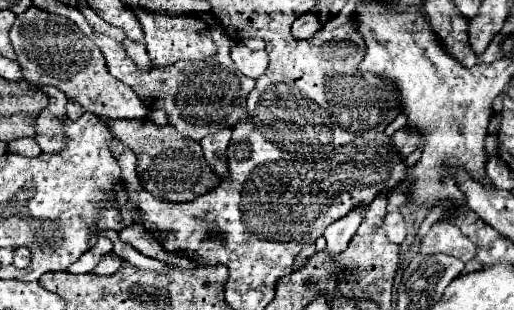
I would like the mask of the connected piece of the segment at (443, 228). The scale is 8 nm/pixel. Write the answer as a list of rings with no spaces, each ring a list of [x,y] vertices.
[[[436,222],[430,228],[430,232],[424,236],[420,252],[422,254],[442,252],[442,254],[450,254],[468,262],[476,256],[476,246],[466,236],[462,236],[462,232],[456,226],[446,222]]]

